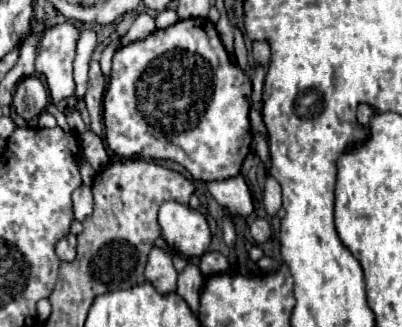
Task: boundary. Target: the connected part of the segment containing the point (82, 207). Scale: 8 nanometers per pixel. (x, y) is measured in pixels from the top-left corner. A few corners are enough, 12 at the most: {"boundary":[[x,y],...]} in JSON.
{"boundary":[[82,184],[74,194],[74,216],[84,222],[92,210],[92,190]]}

